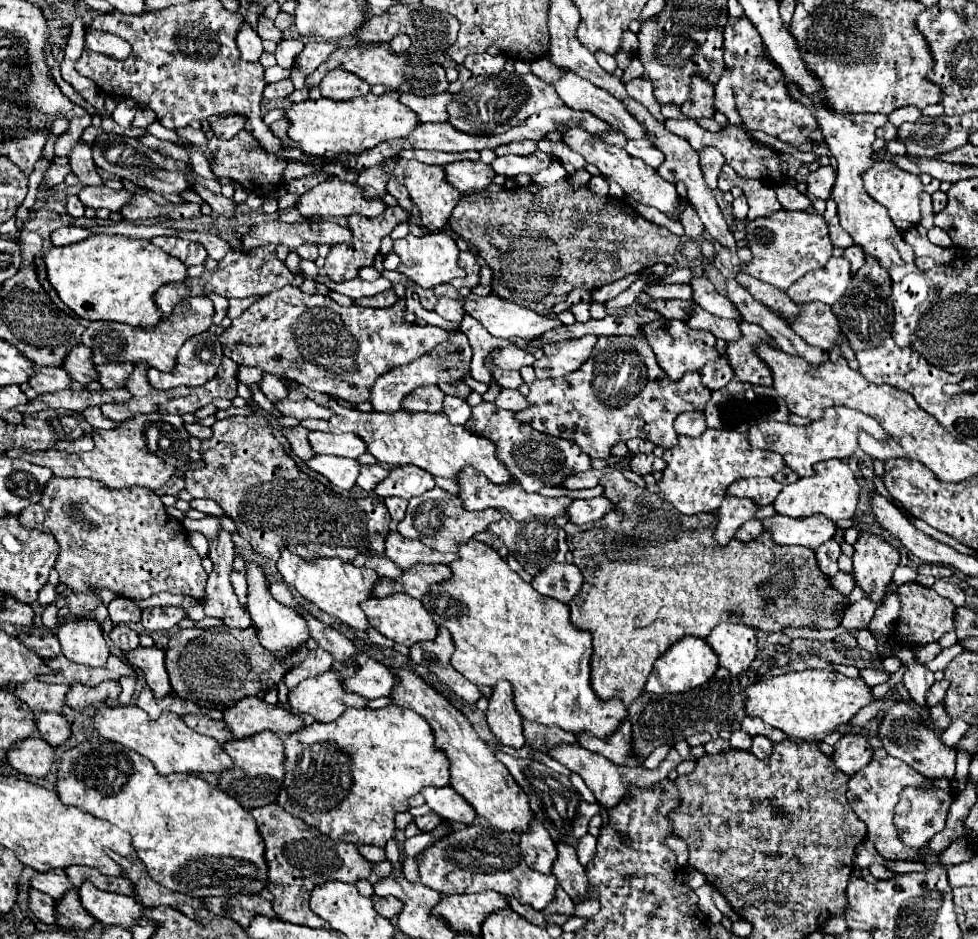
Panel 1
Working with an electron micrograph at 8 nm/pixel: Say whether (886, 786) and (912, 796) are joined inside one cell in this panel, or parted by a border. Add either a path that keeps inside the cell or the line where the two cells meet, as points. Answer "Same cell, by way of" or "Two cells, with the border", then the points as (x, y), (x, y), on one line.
Two cells, with the border (898, 833), (894, 826), (893, 817), (894, 808), (898, 805), (901, 791), (908, 786), (927, 787), (930, 780)

